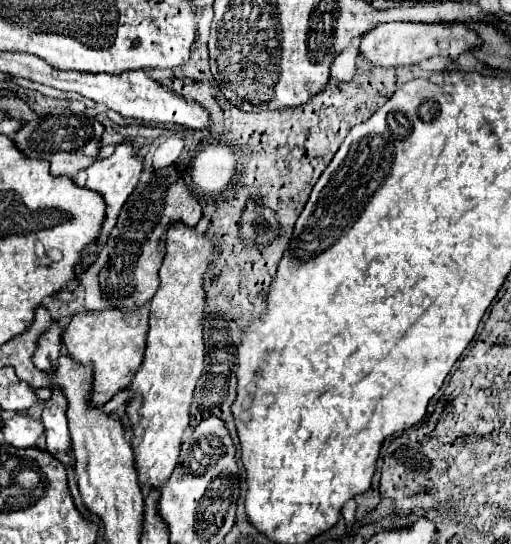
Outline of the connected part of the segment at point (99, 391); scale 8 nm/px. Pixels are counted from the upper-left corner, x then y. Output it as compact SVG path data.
M148 308L128 310L100 310L100 312L82 312L72 316L68 328L64 330L64 346L68 356L80 366L92 368L92 394L90 406L106 404L116 392L124 390L144 358L148 334Z

